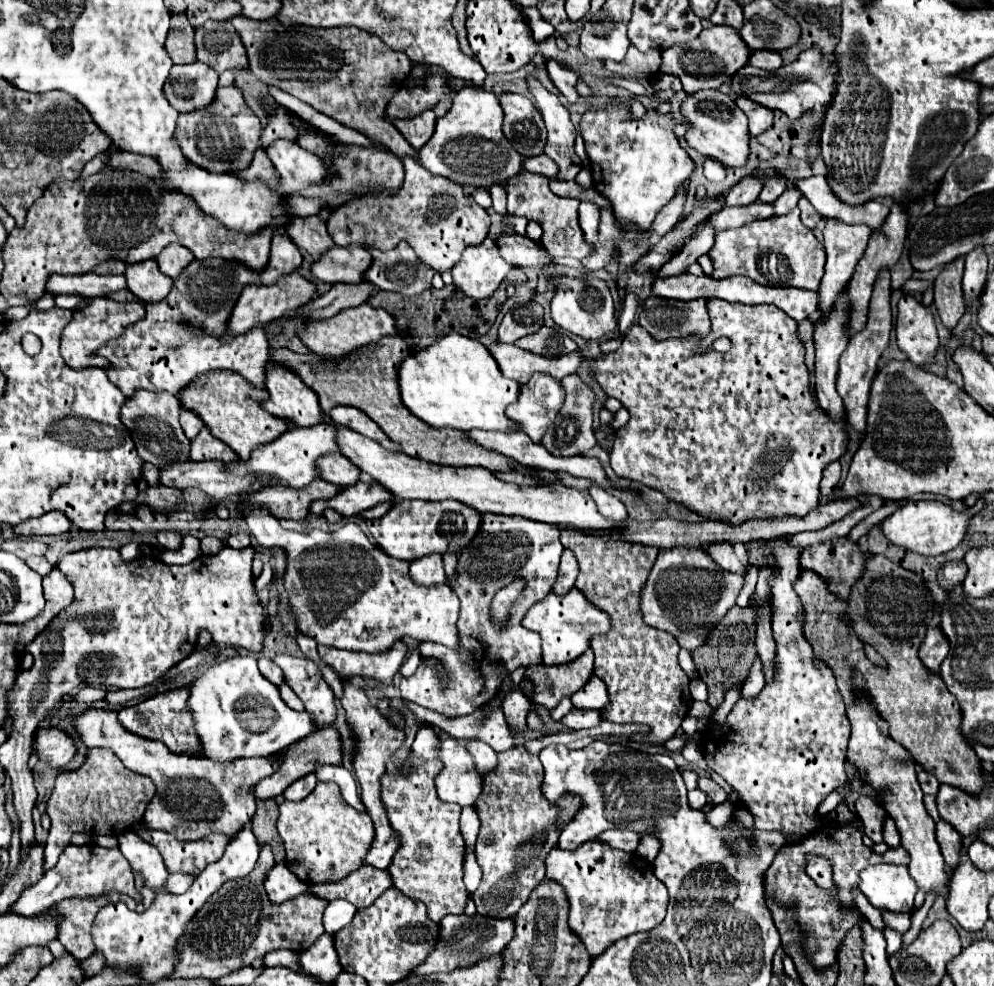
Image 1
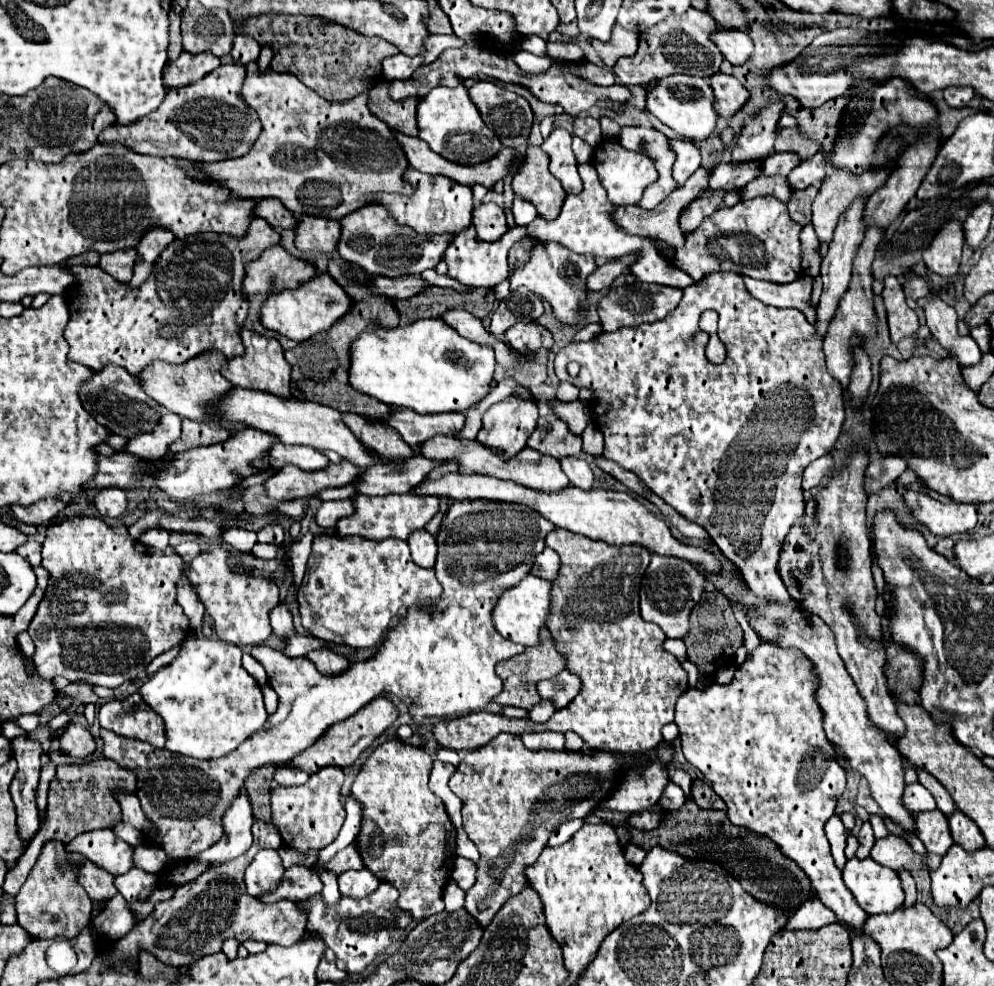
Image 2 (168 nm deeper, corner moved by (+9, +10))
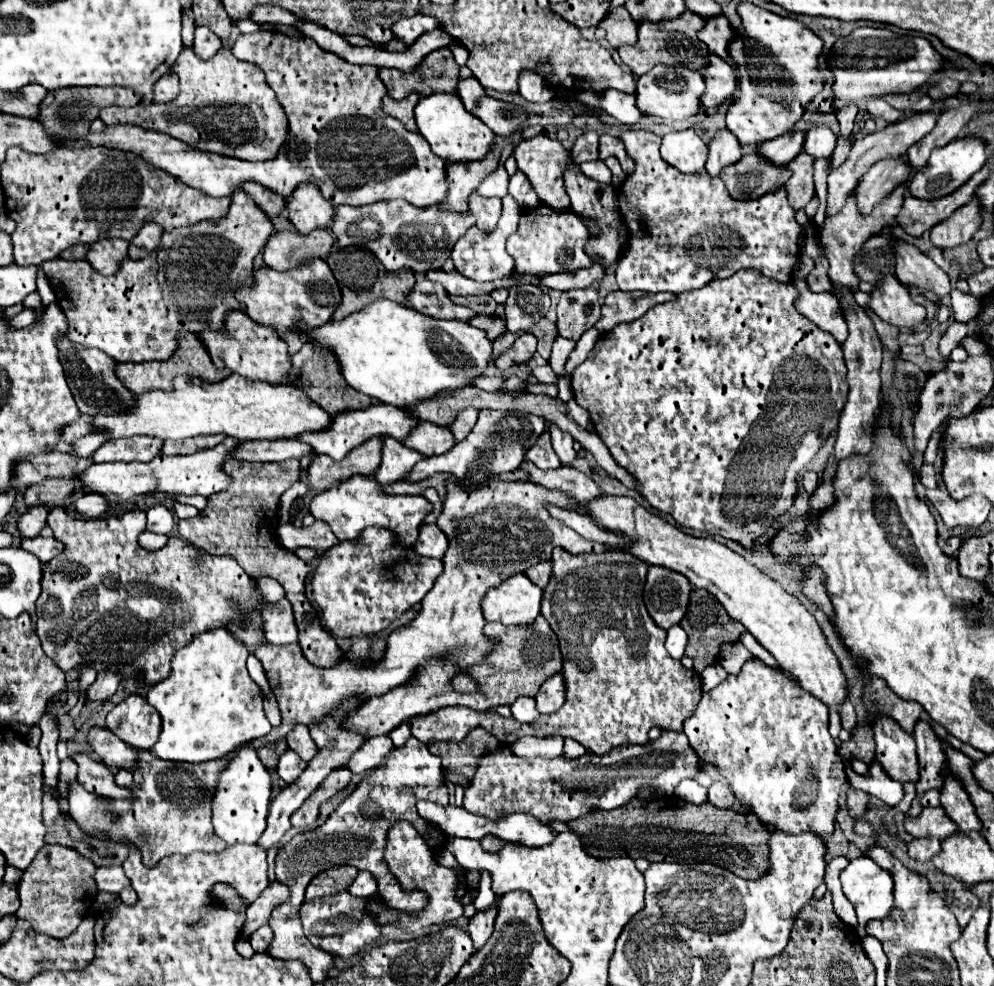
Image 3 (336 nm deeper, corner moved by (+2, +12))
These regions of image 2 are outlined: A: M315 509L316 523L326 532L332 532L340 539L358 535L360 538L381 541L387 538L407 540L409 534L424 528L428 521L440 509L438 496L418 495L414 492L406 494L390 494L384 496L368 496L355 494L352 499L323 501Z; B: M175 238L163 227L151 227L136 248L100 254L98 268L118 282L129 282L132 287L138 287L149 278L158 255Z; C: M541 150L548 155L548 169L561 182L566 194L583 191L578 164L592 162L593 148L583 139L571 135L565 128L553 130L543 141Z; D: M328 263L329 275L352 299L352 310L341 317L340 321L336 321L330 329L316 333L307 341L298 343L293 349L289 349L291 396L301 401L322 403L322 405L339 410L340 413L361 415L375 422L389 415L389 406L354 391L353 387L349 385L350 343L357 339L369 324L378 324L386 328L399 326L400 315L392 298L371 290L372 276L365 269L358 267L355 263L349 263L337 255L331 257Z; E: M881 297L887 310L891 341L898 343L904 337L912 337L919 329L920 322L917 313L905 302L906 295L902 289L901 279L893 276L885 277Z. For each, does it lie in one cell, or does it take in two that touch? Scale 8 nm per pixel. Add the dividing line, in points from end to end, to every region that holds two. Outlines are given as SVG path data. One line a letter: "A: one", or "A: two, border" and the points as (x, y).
A: two, border (352, 499), (352, 512), (343, 516), (333, 526), (332, 531)
B: two, border (136, 248), (133, 272), (129, 281)
C: two, border (572, 135), (571, 149), (578, 163)
D: one
E: one

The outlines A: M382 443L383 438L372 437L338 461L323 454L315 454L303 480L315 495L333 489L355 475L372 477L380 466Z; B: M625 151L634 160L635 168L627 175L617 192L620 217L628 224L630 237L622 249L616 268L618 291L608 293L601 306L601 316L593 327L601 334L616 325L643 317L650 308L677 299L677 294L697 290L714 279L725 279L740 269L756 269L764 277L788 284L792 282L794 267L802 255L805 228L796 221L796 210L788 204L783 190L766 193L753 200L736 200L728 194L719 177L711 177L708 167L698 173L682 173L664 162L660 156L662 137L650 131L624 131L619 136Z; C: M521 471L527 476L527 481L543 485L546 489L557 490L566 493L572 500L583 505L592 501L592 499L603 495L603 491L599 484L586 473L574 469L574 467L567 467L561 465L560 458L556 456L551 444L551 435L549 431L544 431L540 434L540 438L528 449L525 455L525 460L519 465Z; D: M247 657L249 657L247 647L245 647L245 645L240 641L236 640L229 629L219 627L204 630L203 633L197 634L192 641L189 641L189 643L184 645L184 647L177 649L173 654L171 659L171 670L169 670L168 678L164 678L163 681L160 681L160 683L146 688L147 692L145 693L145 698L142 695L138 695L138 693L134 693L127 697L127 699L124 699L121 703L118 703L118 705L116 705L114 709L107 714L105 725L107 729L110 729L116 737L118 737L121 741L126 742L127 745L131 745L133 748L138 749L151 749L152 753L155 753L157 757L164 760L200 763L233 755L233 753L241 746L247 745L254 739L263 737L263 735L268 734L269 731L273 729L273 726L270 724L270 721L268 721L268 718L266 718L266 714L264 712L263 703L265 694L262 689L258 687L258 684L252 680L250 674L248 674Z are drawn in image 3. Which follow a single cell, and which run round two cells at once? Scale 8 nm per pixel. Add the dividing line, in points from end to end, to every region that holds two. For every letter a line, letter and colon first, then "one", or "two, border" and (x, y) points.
A: one
B: two, border (620, 290), (668, 291), (676, 294)
C: two, border (525, 460), (531, 460), (542, 469), (556, 468), (561, 465)
D: two, border (145, 697), (161, 720), (161, 731), (157, 741), (151, 748)

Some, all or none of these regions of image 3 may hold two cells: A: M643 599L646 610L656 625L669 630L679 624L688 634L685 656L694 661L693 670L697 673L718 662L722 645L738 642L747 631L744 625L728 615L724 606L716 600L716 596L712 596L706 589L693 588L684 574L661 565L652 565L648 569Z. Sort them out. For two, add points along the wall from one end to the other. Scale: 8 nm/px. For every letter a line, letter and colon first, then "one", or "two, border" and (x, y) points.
A: two, border (693, 588), (690, 593), (687, 610), (679, 623)

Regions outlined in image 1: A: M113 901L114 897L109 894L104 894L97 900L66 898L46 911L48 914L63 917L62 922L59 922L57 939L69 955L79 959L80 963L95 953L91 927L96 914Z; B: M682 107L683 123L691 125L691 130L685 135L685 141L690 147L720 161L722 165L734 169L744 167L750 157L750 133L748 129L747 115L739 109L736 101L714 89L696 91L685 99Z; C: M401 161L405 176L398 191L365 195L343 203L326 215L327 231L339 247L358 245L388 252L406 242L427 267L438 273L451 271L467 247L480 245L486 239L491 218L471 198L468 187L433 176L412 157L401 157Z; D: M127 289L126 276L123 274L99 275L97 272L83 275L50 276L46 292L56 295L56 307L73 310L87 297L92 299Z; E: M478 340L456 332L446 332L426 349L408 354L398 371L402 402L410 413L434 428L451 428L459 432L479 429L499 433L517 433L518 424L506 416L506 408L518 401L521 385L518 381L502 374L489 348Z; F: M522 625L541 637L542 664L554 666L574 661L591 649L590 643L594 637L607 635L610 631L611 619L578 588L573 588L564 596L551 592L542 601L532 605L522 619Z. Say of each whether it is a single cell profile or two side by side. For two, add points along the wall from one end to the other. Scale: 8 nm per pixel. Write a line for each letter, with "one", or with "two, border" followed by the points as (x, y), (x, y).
A: one
B: one
C: one
D: two, border (56, 295), (76, 293), (86, 298)
E: one
F: one

